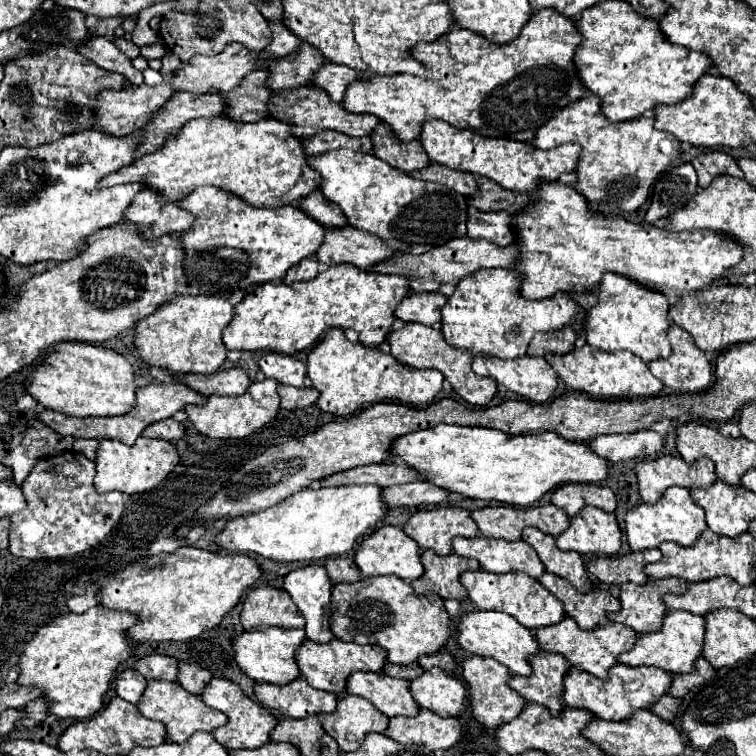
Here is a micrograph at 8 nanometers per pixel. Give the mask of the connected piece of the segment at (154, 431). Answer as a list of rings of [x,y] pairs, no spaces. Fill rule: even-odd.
[[[173,418],[153,422],[143,430],[145,438],[163,438],[163,440],[171,440],[171,442],[177,442],[179,438],[183,438],[183,434],[185,434],[185,426],[181,422],[175,422]]]

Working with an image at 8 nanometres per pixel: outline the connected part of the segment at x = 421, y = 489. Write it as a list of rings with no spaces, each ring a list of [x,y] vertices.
[[[419,480],[409,484],[399,484],[385,488],[383,500],[395,508],[395,506],[439,506],[449,500],[451,492],[443,492],[443,488],[435,488],[435,484]]]

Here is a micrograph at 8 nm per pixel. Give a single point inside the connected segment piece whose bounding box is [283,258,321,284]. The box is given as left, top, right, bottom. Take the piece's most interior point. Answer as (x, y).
(306, 269)

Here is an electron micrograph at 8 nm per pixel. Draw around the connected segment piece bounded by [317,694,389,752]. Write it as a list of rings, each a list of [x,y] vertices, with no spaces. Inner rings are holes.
[[[345,694],[331,714],[317,714],[321,726],[333,736],[343,752],[359,750],[369,732],[385,732],[389,718],[383,716],[371,702]]]

